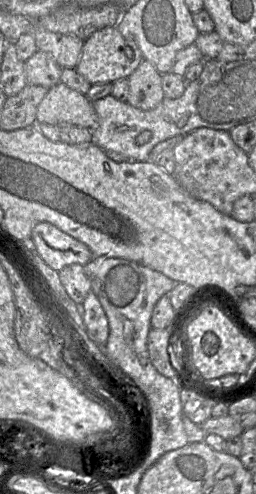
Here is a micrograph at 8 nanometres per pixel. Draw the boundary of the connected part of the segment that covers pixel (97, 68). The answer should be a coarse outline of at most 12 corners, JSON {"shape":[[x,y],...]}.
{"shape":[[115,26],[85,40],[76,71],[91,85],[127,79],[143,60]]}

